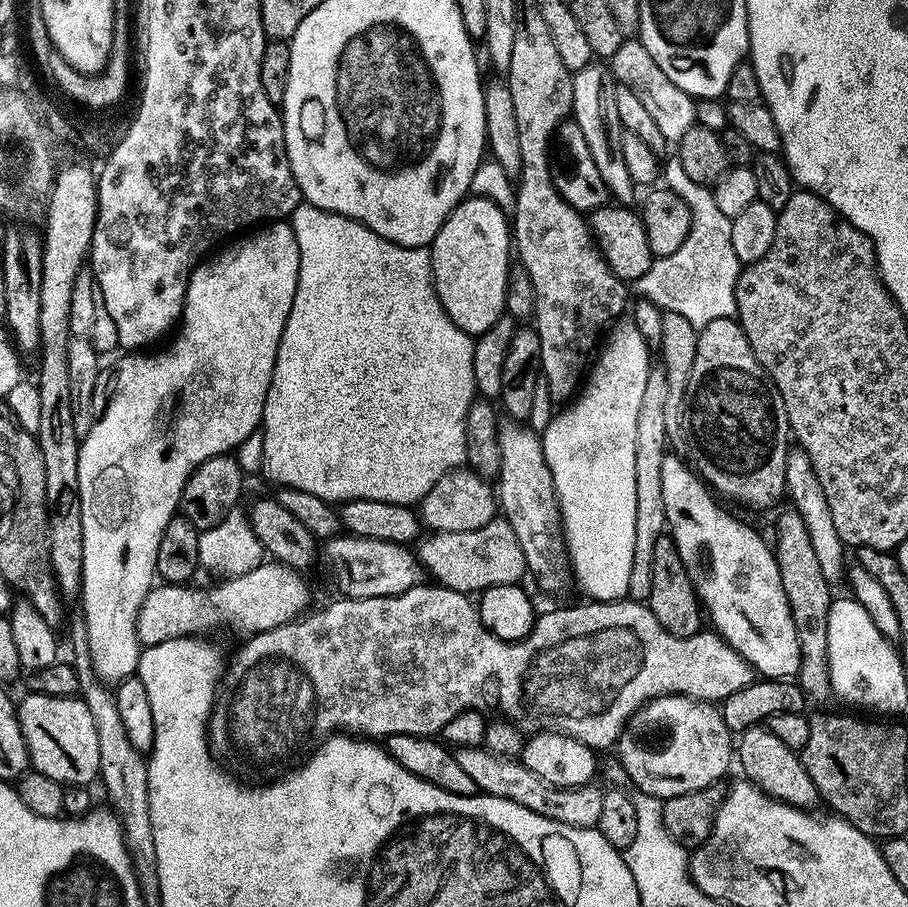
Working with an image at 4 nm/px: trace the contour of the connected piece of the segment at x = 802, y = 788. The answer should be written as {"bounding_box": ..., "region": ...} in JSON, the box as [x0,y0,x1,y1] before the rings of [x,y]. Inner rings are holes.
{"bounding_box":[738,723,820,809],"region":[[[763,723],[754,725],[746,731],[739,733],[738,736],[738,768],[742,771],[743,779],[748,780],[751,784],[757,784],[767,796],[773,796],[784,804],[793,804],[795,808],[811,809],[812,803],[820,800],[818,790],[814,782],[810,782],[810,774],[806,774],[806,766],[801,762],[797,749],[786,746],[782,738],[771,732]]]}

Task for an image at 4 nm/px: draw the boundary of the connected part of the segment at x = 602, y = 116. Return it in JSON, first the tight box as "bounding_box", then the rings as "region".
{"bounding_box":[572,62,637,206],"region":[[[600,62],[588,64],[582,70],[573,73],[572,99],[573,99],[573,120],[581,127],[585,135],[586,146],[593,155],[594,166],[598,174],[606,183],[609,195],[620,205],[630,206],[635,203],[634,196],[637,192],[630,172],[626,167],[626,160],[622,153],[623,128],[618,113],[618,106],[615,104],[617,83],[611,71]]]}

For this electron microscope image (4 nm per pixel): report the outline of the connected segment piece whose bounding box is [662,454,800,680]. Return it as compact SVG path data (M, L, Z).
M666 454L662 458L662 502L666 506L667 531L678 546L682 562L690 570L695 569L703 552L708 555L708 569L698 576L695 585L703 611L707 619L708 616L712 619L711 627L761 677L770 680L795 677L800 671L798 634L794 634L794 618L790 614L790 602L786 602L786 590L782 590L782 574L778 574L775 551L750 525L724 512L708 485L680 459L676 454Z

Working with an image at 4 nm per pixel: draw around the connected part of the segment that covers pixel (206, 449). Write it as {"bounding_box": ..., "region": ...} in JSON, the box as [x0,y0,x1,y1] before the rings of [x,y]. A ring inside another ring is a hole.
{"bounding_box":[78,222,300,686],"region":[[[280,222],[275,226],[264,226],[259,229],[259,232],[260,236],[245,235],[244,244],[230,245],[228,252],[221,254],[220,260],[205,259],[202,266],[195,269],[193,276],[188,280],[186,314],[181,315],[178,321],[180,340],[174,341],[172,348],[165,350],[164,356],[125,355],[128,357],[125,358],[124,364],[116,368],[116,388],[109,390],[108,404],[102,405],[101,408],[99,405],[98,418],[93,419],[91,433],[82,440],[82,451],[78,454],[78,494],[80,495],[80,509],[84,515],[84,579],[82,581],[84,613],[82,613],[82,619],[90,637],[92,668],[109,686],[121,684],[124,677],[133,675],[134,670],[140,667],[142,645],[136,633],[136,618],[140,613],[140,602],[147,594],[150,582],[157,579],[156,550],[162,541],[164,525],[170,522],[174,510],[180,507],[180,491],[186,486],[188,476],[204,460],[231,453],[235,444],[242,443],[244,436],[251,434],[252,428],[259,429],[262,424],[262,406],[266,402],[268,381],[276,361],[276,342],[282,338],[284,317],[290,314],[292,293],[298,286],[300,255],[298,254],[298,238],[292,235],[291,223]]]}

